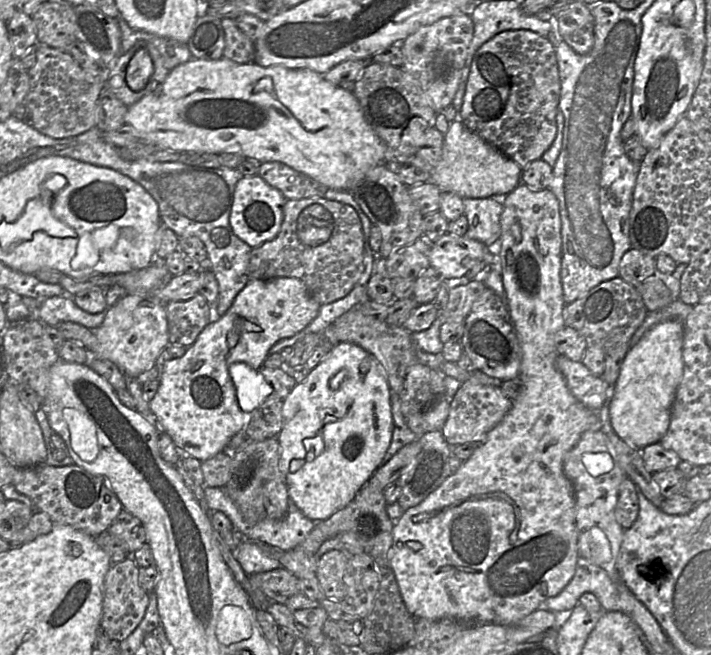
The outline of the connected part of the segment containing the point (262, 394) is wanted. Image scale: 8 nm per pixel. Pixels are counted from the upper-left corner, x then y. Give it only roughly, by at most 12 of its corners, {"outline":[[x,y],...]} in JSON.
{"outline":[[244,363],[229,374],[238,405],[253,411],[272,393],[261,372]]}

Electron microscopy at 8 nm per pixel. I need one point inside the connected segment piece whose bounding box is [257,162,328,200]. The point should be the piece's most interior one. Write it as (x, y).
(293, 184)

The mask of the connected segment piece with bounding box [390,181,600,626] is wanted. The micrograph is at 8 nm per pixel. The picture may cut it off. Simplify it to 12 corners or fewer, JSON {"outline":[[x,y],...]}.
{"outline":[[506,195],[521,392],[393,525],[415,618],[513,625],[579,557],[559,201]]}

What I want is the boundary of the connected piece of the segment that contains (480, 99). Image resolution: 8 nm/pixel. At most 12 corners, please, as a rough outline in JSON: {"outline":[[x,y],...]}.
{"outline":[[550,41],[474,54],[461,121],[524,170],[555,140]]}

